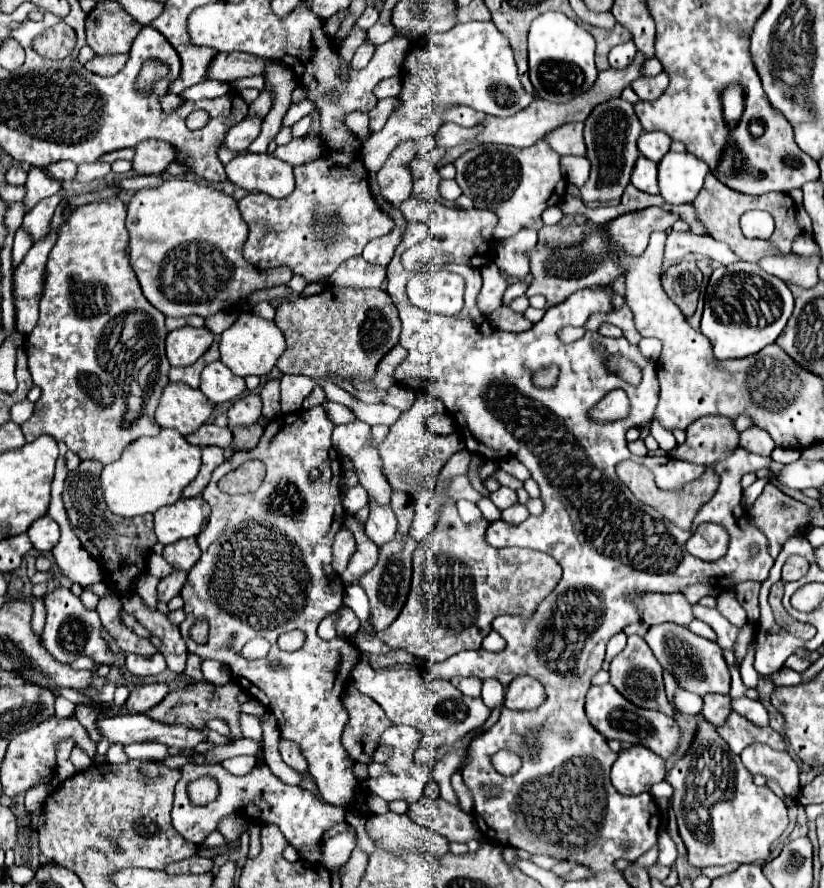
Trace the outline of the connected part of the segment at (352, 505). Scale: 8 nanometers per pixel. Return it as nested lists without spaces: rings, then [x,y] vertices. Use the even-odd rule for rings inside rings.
[[[360,484],[348,488],[343,494],[342,503],[347,513],[355,514],[368,504],[367,492]]]

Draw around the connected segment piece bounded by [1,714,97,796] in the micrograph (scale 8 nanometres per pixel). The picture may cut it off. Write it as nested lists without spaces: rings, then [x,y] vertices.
[[[51,716],[45,722],[41,722],[39,726],[33,726],[31,730],[25,730],[21,734],[17,734],[5,752],[3,758],[3,766],[1,766],[1,784],[3,784],[3,792],[7,796],[17,796],[19,792],[27,792],[33,786],[39,784],[39,780],[43,776],[53,774],[55,768],[55,744],[63,738],[73,738],[75,744],[81,744],[83,750],[87,750],[87,754],[93,758],[97,746],[91,746],[91,742],[87,742],[87,731],[75,716],[69,718],[59,718],[59,716]]]

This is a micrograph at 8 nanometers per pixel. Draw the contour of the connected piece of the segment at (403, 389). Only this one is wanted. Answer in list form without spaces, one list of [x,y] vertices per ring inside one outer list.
[[[395,384],[393,388],[389,388],[389,394],[387,394],[387,404],[399,408],[399,410],[409,410],[415,402],[415,392],[407,386],[401,386],[401,384]]]

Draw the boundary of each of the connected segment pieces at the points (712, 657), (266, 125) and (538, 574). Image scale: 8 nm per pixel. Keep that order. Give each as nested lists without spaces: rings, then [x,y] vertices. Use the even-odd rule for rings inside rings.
[[[663,622],[663,624],[651,626],[649,632],[645,634],[645,642],[653,650],[659,664],[675,676],[677,684],[683,686],[683,690],[689,690],[699,696],[703,696],[707,692],[729,694],[729,684],[731,684],[729,666],[723,658],[721,648],[717,646],[717,642],[701,638],[701,636],[693,634],[687,626],[679,626],[673,622]]]
[[[269,62],[265,66],[263,78],[265,78],[265,86],[263,88],[273,94],[273,106],[271,106],[269,114],[263,118],[261,134],[247,148],[247,152],[253,152],[253,154],[265,154],[267,152],[269,142],[279,132],[281,120],[283,120],[285,112],[291,106],[291,94],[293,94],[295,86],[297,86],[293,70],[283,62]]]
[[[449,498],[443,502],[439,510],[439,518],[435,528],[427,538],[423,538],[413,552],[413,582],[407,604],[399,618],[387,628],[377,632],[377,638],[391,648],[409,650],[417,658],[427,658],[433,662],[447,660],[449,656],[461,650],[479,650],[481,640],[489,634],[491,622],[499,614],[521,614],[531,616],[537,604],[555,588],[561,578],[559,564],[543,552],[527,550],[527,548],[493,548],[485,542],[487,520],[477,520],[465,524],[457,510],[455,502]]]

